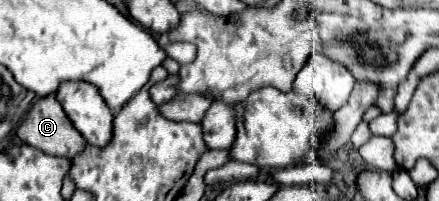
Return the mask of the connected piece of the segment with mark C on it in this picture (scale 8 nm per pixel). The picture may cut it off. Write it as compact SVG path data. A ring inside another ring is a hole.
M48 94L48 96L38 98L34 102L32 110L28 112L26 120L18 126L18 132L16 134L18 134L20 140L24 140L26 144L30 144L30 146L34 146L34 148L38 148L38 150L42 150L46 154L64 156L64 158L70 158L70 160L74 156L78 156L80 152L84 152L84 146L88 146L86 140L84 140L84 136L80 136L80 132L68 120L66 112L62 110L62 106L54 98L54 94Z

